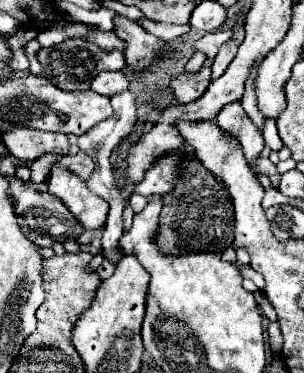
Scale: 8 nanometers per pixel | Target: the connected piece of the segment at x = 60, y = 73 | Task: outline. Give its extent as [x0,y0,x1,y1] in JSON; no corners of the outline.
[38,38,124,92]

